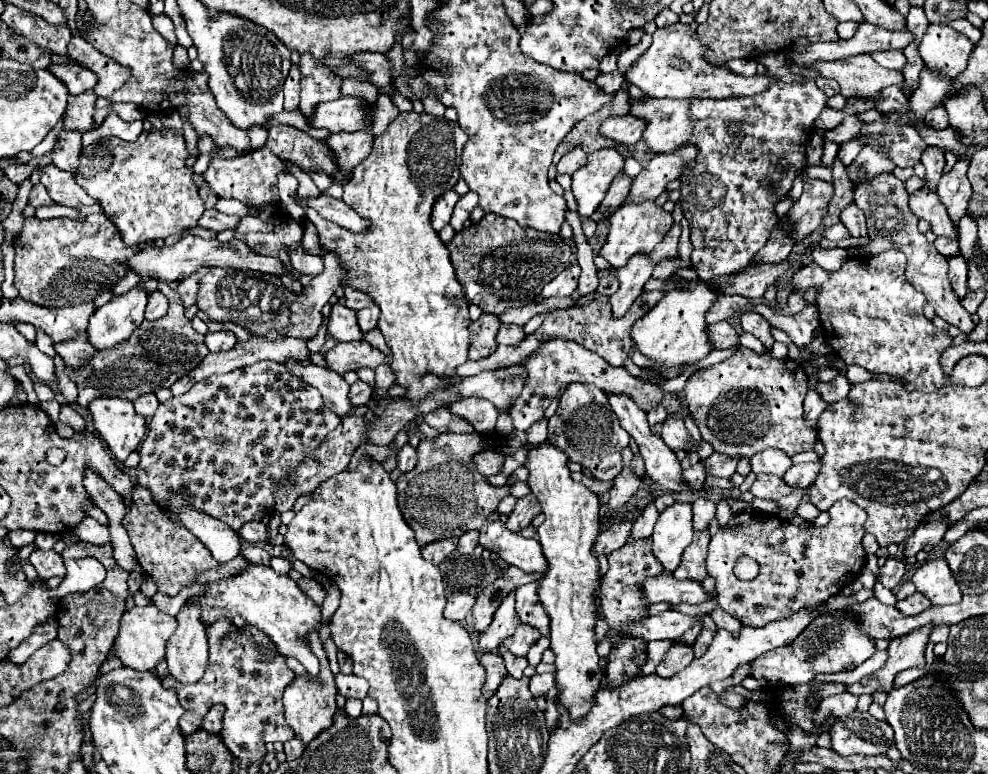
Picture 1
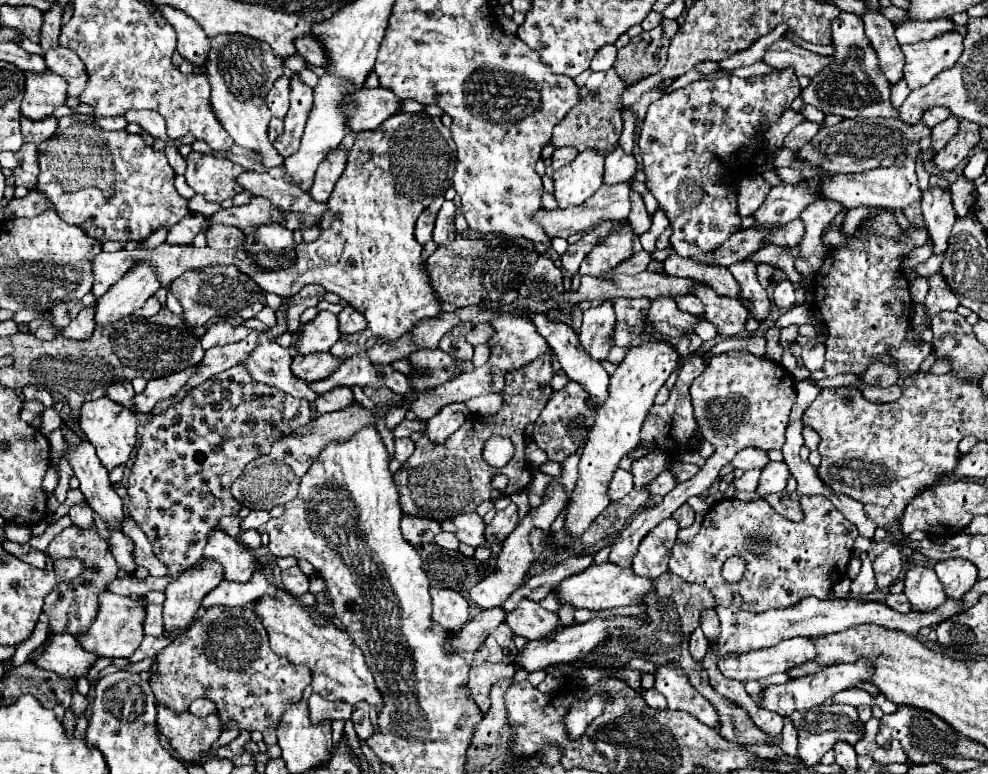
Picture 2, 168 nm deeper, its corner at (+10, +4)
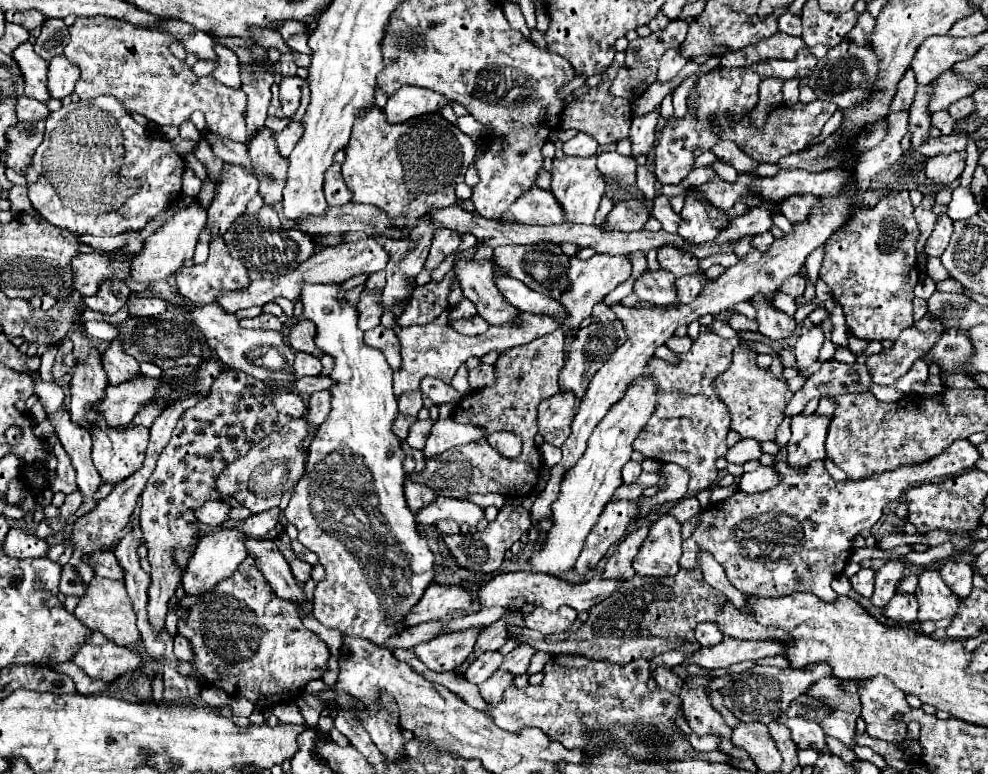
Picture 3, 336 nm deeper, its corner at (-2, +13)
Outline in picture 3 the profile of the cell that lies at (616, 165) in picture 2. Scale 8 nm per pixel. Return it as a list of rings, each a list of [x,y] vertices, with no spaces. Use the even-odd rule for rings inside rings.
[[[655,107],[651,113],[633,119],[631,133],[629,133],[629,139],[633,141],[633,155],[639,155],[639,153],[647,155],[653,149],[657,139],[655,127],[657,127],[659,115],[661,115],[661,107]]]

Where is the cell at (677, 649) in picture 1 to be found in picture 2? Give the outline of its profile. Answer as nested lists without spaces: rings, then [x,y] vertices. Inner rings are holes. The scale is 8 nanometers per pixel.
[[[677,662],[657,664],[655,672],[655,688],[667,698],[671,710],[685,710],[691,712],[699,722],[707,726],[715,726],[719,716],[715,708],[703,698],[687,680],[683,668]]]

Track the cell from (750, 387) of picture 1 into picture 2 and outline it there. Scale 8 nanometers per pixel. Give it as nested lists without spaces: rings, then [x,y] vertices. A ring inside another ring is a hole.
[[[723,352],[707,364],[705,372],[697,376],[691,384],[691,404],[695,420],[699,424],[701,436],[713,444],[715,452],[707,458],[705,466],[691,480],[681,482],[679,488],[671,490],[663,502],[651,510],[637,514],[629,526],[625,526],[613,540],[609,562],[617,566],[631,566],[631,560],[639,548],[639,542],[647,532],[651,532],[661,520],[669,518],[681,504],[691,496],[701,496],[719,476],[721,468],[729,464],[737,452],[753,446],[761,450],[783,448],[785,428],[789,422],[791,406],[795,402],[795,382],[793,376],[777,362],[753,356],[749,352]]]

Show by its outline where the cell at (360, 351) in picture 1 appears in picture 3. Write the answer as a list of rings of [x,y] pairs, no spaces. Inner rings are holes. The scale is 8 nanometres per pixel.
[[[295,353],[295,361],[293,361],[293,375],[295,375],[295,379],[317,375],[321,369],[323,367],[321,367],[321,361],[317,357],[307,355],[307,353]]]

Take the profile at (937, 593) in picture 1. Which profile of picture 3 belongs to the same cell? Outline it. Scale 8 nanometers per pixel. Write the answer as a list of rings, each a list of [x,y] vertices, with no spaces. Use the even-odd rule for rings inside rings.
[[[923,571],[915,591],[919,601],[919,621],[939,621],[953,617],[959,609],[959,599],[939,577],[939,571]]]

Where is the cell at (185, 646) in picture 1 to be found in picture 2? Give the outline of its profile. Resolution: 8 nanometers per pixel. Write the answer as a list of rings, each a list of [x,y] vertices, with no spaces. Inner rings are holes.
[[[201,558],[193,568],[189,568],[175,582],[171,582],[165,588],[165,602],[163,602],[163,624],[165,624],[165,632],[171,634],[173,638],[183,636],[191,628],[191,624],[195,622],[195,614],[197,614],[197,610],[199,610],[201,600],[205,598],[205,594],[209,594],[221,580],[223,580],[223,566],[215,564],[211,560]]]

